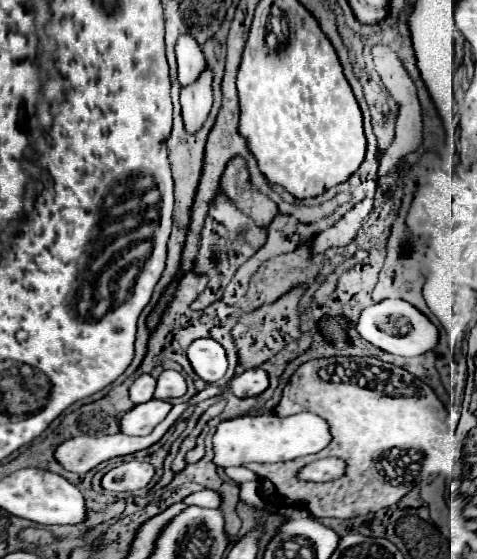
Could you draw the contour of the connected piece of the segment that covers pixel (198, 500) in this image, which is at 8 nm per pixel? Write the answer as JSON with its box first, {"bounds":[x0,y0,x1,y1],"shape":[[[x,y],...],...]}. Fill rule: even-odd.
{"bounds":[183,490,221,506],"shape":[[[199,490],[195,494],[189,494],[183,502],[187,506],[191,506],[191,504],[195,504],[195,506],[219,506],[221,498],[219,498],[219,492],[215,494],[215,490]]]}

